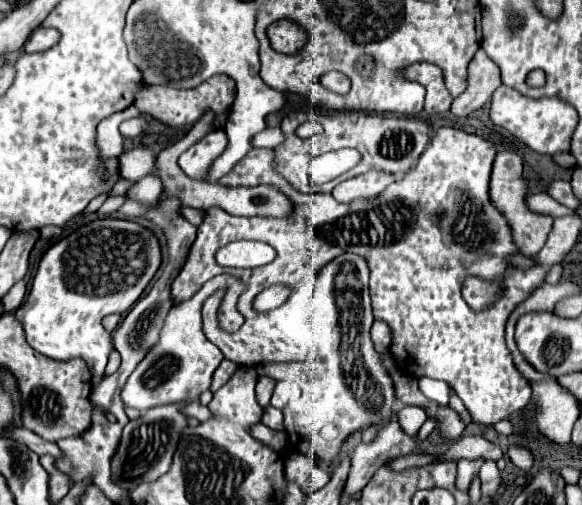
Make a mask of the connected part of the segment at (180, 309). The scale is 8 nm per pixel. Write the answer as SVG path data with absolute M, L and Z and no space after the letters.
M216 275L210 281L204 283L204 287L192 295L190 299L176 303L164 321L164 327L160 331L158 343L146 353L146 357L138 363L138 369L128 377L124 389L122 389L122 403L124 407L134 407L138 411L148 411L156 405L168 405L168 403L180 403L180 401L196 401L202 391L210 387L212 373L224 359L222 351L212 345L202 331L202 301L216 289L230 285L230 293L244 293L246 285L232 275Z

